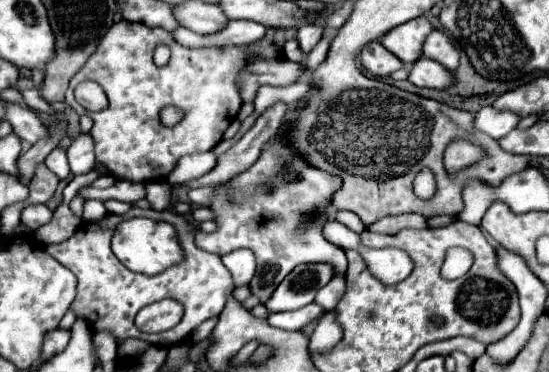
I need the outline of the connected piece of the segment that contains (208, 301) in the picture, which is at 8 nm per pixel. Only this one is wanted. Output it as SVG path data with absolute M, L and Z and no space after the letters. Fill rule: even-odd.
M132 206L131 209L123 216L116 214L108 214L104 218L104 222L100 224L82 224L72 238L68 238L62 246L60 244L48 244L44 246L44 250L56 258L60 264L64 264L68 270L74 272L74 276L78 278L78 290L76 290L76 298L70 304L70 310L76 314L76 318L88 322L88 326L94 332L110 332L118 344L122 344L122 340L126 338L142 338L154 346L174 346L180 344L188 338L188 334L192 334L192 330L202 324L204 320L218 316L222 312L222 308L226 306L228 298L232 296L234 290L234 282L232 276L228 274L226 266L222 264L218 254L208 254L206 250L198 248L194 242L194 234L196 234L196 224L190 218L184 218L180 214L176 214L173 210L164 210L161 212L152 209L142 209ZM134 217L146 217L156 221L174 222L178 226L180 232L180 240L182 240L182 248L184 248L184 262L178 266L172 266L156 276L142 276L142 274L134 274L128 268L124 268L124 264L112 254L110 250L110 240L112 234L116 230L116 226L124 219ZM162 298L172 298L178 300L184 306L184 316L182 320L166 332L160 334L144 334L136 328L134 324L134 316L140 308L144 308L146 304L158 302Z

